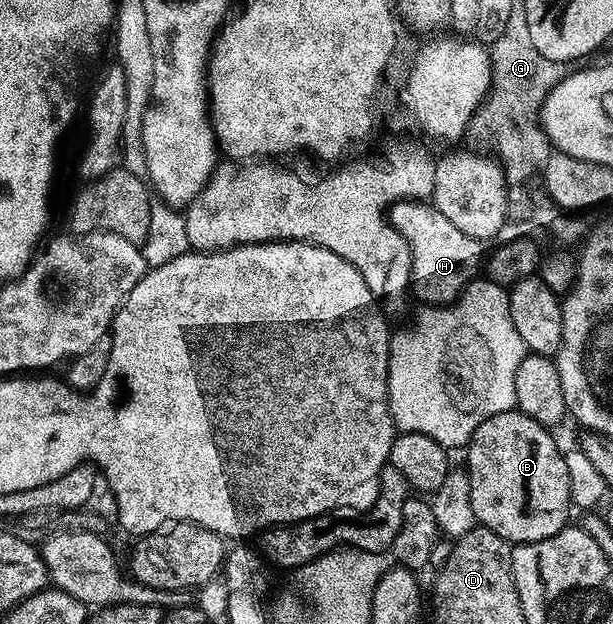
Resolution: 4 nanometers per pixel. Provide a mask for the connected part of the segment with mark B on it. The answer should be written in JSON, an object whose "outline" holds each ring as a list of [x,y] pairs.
{"outline":[[[512,410],[493,414],[493,418],[485,418],[485,422],[481,422],[481,426],[477,426],[471,435],[470,444],[466,445],[465,471],[469,478],[469,498],[476,521],[512,545],[541,542],[568,527],[567,515],[573,512],[569,494],[569,466],[564,449],[555,445],[551,435],[548,429],[542,428],[533,418],[521,411]]]}

